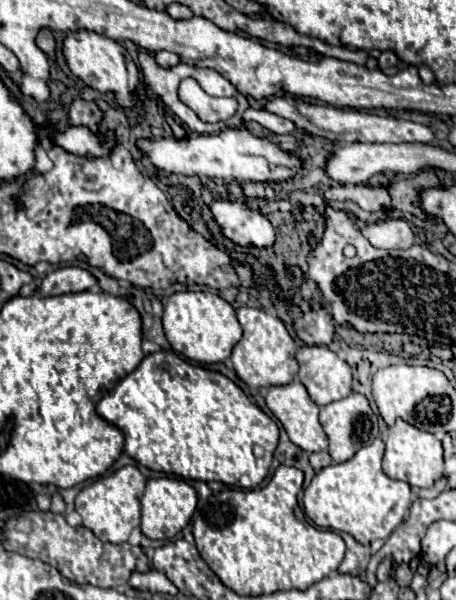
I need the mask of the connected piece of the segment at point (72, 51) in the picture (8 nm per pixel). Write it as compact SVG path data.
M78 29L76 33L68 33L62 45L62 53L64 59L70 67L70 71L82 79L88 87L106 93L112 91L116 93L116 101L122 107L132 107L134 105L134 91L138 85L138 67L134 65L132 57L128 55L128 51L116 43L110 37L104 37L100 33L94 31L86 31L86 29Z

